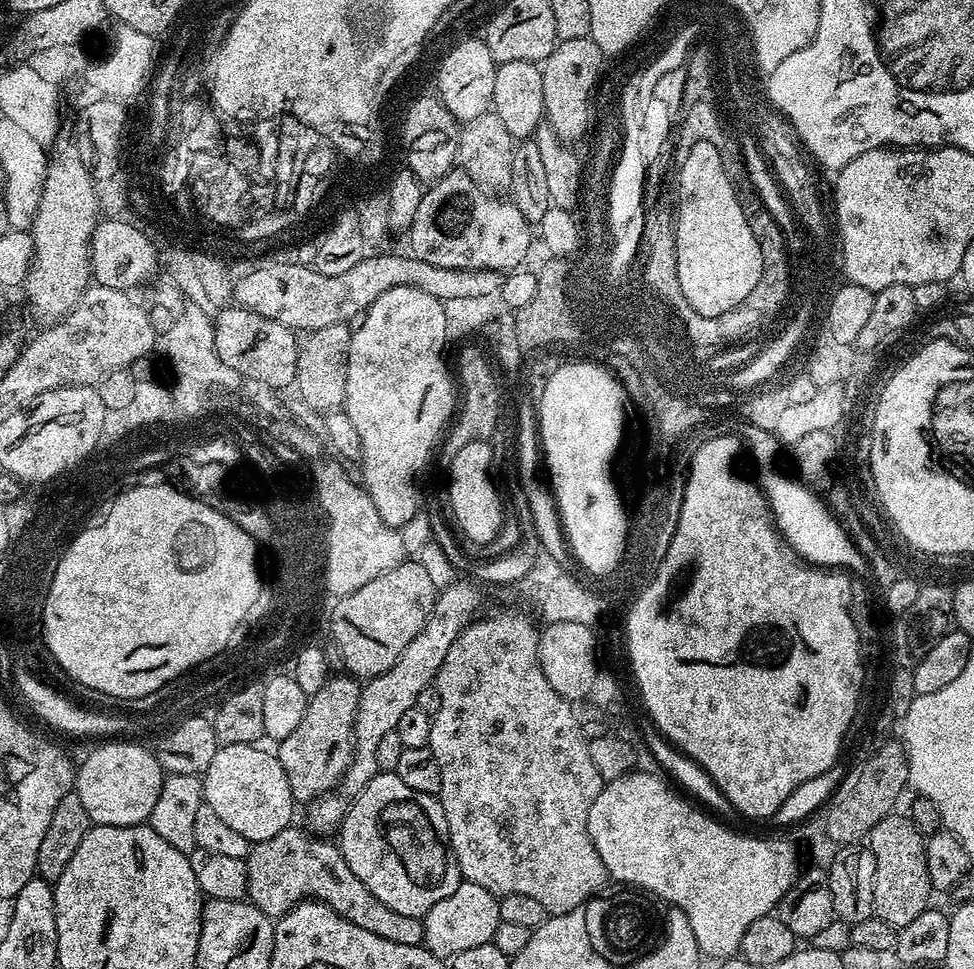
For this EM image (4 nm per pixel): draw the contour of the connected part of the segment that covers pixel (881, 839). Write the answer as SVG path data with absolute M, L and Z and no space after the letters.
M890 814L869 830L866 846L874 854L874 914L897 930L910 926L918 914L930 907L933 899L930 874L926 870L925 837L912 825L907 815Z

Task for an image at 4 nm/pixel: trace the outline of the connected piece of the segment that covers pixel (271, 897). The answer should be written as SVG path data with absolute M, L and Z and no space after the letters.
M289 826L274 838L266 838L253 843L248 851L248 895L247 899L262 914L273 918L285 916L292 908L305 900L319 900L330 906L342 918L386 938L386 942L398 942L401 946L421 946L424 943L424 921L419 916L398 914L390 910L386 902L374 898L366 890L366 882L346 866L346 858L335 843L327 844L327 839L311 831Z

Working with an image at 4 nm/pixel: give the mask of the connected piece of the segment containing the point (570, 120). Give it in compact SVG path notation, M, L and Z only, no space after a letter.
M591 35L559 41L556 49L543 60L540 73L544 95L544 120L560 140L574 142L572 140L582 139L587 132L589 135L594 124L592 96L594 100L602 79L600 67L604 63L604 51L594 43Z

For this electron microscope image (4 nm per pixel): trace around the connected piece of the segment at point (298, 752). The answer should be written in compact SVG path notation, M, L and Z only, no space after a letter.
M333 675L318 694L310 697L302 722L298 722L287 738L279 741L277 748L280 749L275 749L274 754L279 758L282 770L286 770L286 782L290 782L293 801L311 802L331 793L335 789L332 787L343 781L352 761L352 727L356 721L362 684L351 675L343 675Z

